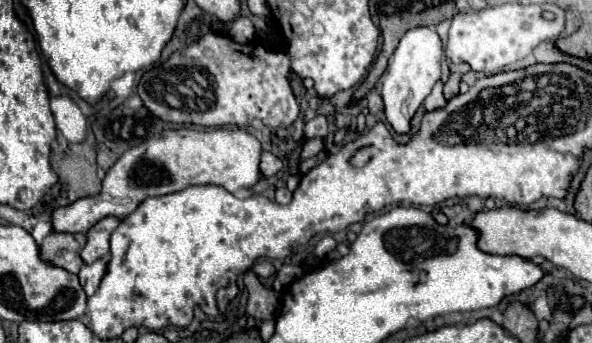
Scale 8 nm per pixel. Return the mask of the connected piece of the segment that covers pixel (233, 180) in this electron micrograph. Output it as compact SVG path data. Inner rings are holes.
M182 127L164 131L148 139L148 143L140 143L140 147L128 149L106 173L102 191L96 197L84 197L68 207L56 209L52 215L54 231L84 233L108 215L126 217L136 211L144 199L176 193L190 185L222 185L230 193L244 187L254 187L262 179L260 155L260 141L244 129Z

